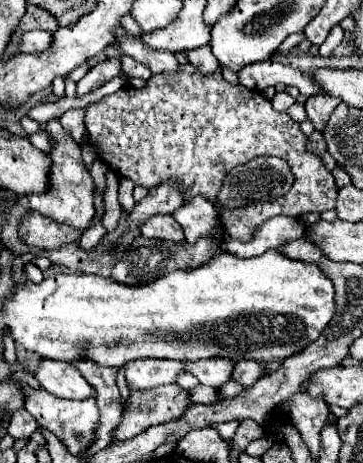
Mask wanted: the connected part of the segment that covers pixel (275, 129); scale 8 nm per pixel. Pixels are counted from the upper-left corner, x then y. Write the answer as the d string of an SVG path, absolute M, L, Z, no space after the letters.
M181 65L179 71L173 75L153 75L143 89L127 85L117 93L103 97L99 103L89 105L85 111L85 127L87 139L93 145L97 157L115 173L129 177L137 187L145 189L157 187L165 181L175 181L179 185L179 191L185 195L183 201L203 195L215 205L217 193L223 187L223 179L233 167L243 165L259 155L275 155L285 159L295 177L295 183L287 195L273 201L255 201L239 209L219 209L221 223L231 239L251 241L259 225L275 215L301 217L307 213L323 213L335 209L337 205L339 189L335 185L335 179L323 165L321 157L307 151L307 135L299 129L299 123L295 123L287 113L273 111L271 101L265 99L261 91L243 89L243 85L227 83L221 77L219 69L211 77L203 77L193 65Z

